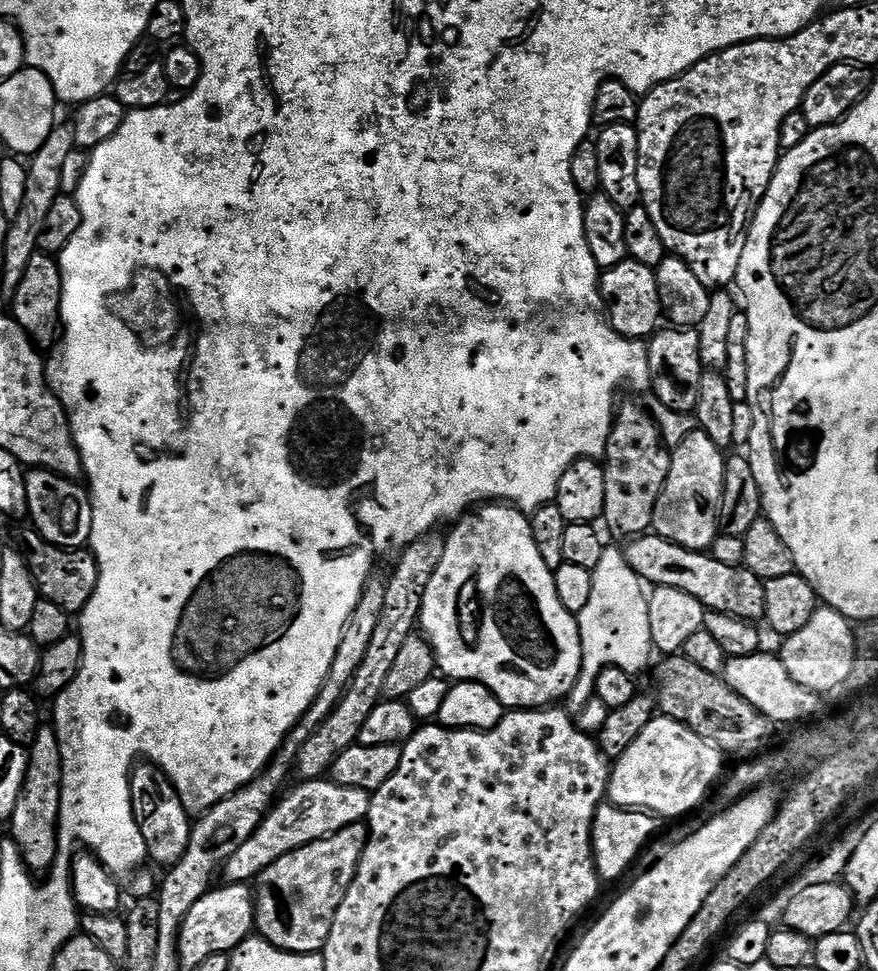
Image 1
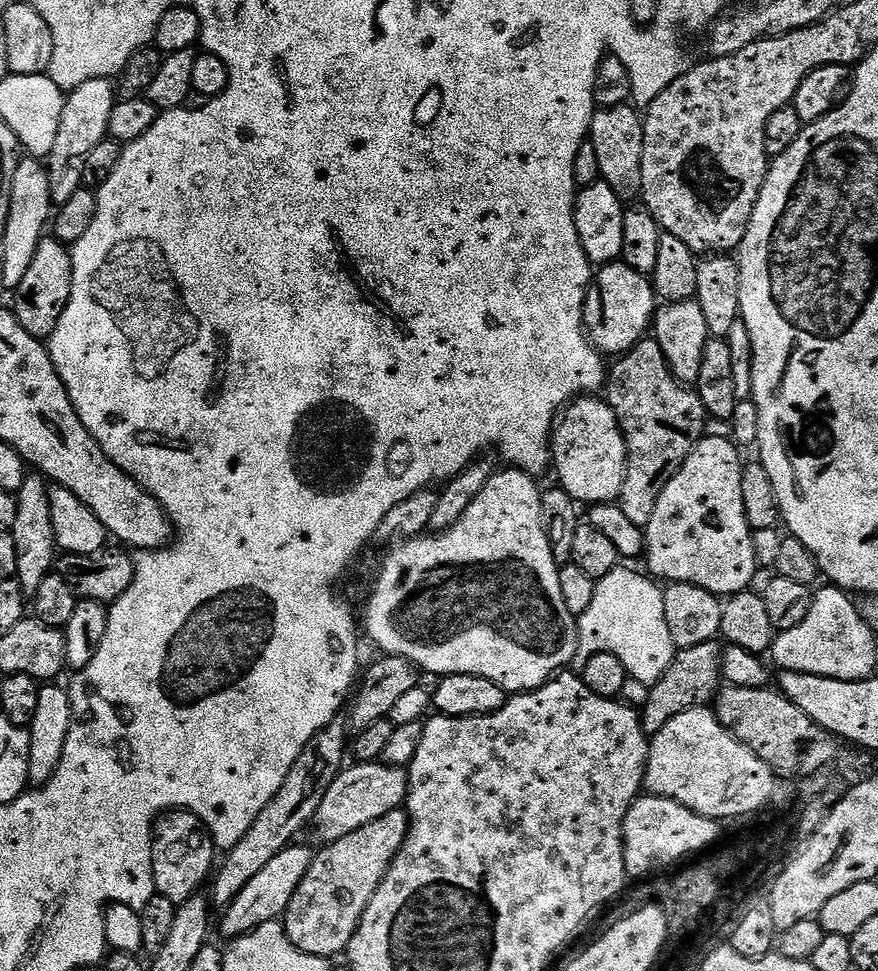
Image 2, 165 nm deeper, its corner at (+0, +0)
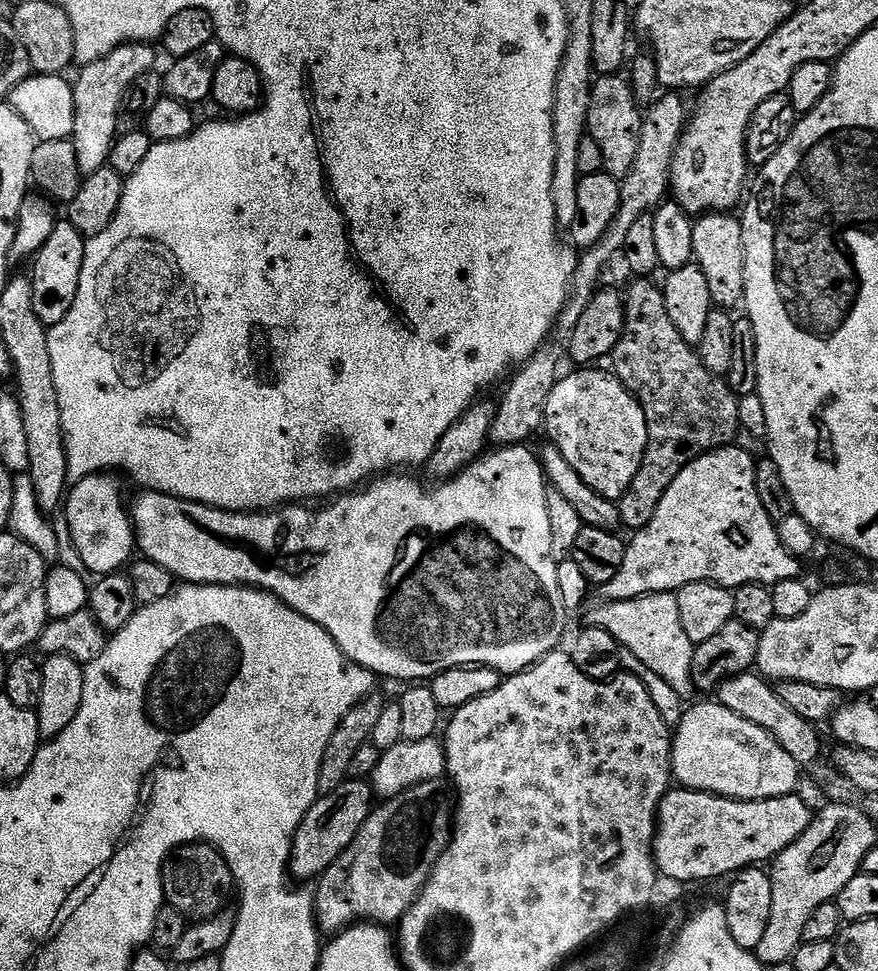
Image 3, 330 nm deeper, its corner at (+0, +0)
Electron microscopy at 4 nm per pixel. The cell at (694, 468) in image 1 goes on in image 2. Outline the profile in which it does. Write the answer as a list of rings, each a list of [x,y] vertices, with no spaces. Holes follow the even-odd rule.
[[[708,434],[693,446],[678,474],[666,482],[666,490],[662,490],[658,506],[654,506],[654,515],[644,529],[647,571],[657,581],[693,584],[721,598],[745,591],[758,569],[756,547],[752,541],[754,530],[748,524],[746,505],[742,502],[742,470],[745,461],[740,460],[741,449],[727,435],[724,436]]]

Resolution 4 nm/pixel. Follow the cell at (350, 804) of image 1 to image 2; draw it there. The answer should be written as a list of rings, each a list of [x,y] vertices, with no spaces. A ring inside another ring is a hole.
[[[383,762],[353,763],[341,770],[330,790],[326,790],[314,819],[316,836],[324,844],[333,844],[338,838],[346,838],[346,834],[354,834],[354,830],[362,830],[362,826],[397,811],[407,796],[408,774],[404,768]]]

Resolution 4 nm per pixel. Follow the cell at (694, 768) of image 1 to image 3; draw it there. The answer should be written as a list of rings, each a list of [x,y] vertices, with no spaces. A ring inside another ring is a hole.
[[[719,702],[696,704],[675,725],[672,738],[672,775],[677,785],[713,792],[731,800],[769,800],[791,796],[800,784],[802,765],[762,726],[746,722]]]

